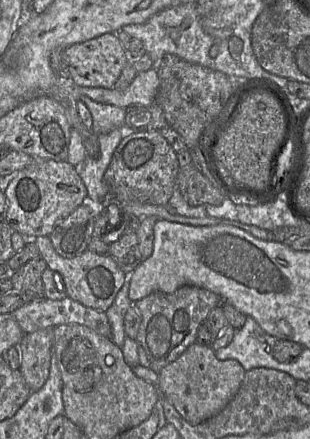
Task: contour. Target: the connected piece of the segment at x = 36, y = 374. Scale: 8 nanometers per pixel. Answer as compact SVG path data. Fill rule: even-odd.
M53 328L24 334L17 347L20 351L19 370L31 392L36 392L49 377L53 352Z

